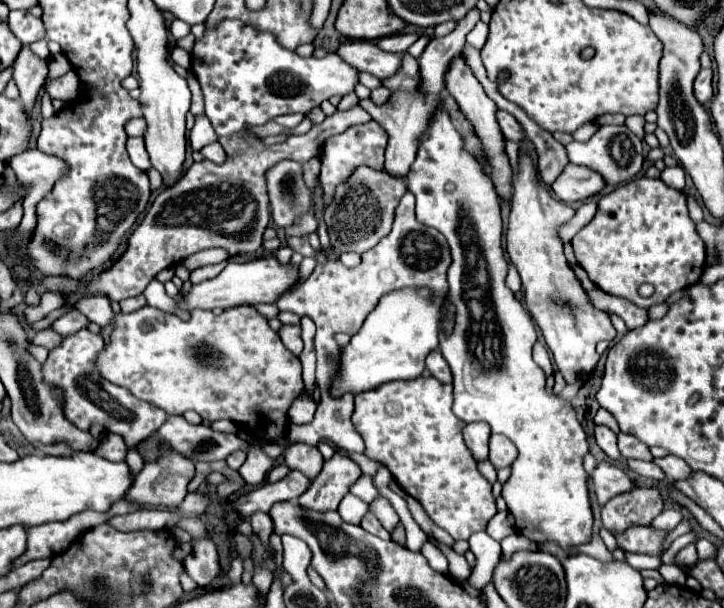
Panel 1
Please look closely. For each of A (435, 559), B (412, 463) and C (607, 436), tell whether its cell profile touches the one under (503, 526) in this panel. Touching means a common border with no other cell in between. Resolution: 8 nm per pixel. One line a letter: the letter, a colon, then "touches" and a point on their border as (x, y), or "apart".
A: apart
B: touches (490, 520)
C: apart

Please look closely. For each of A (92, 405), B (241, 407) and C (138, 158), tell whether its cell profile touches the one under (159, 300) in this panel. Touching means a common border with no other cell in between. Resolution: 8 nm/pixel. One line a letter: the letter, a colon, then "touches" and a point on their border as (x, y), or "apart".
A: apart
B: touches (170, 313)
C: apart

